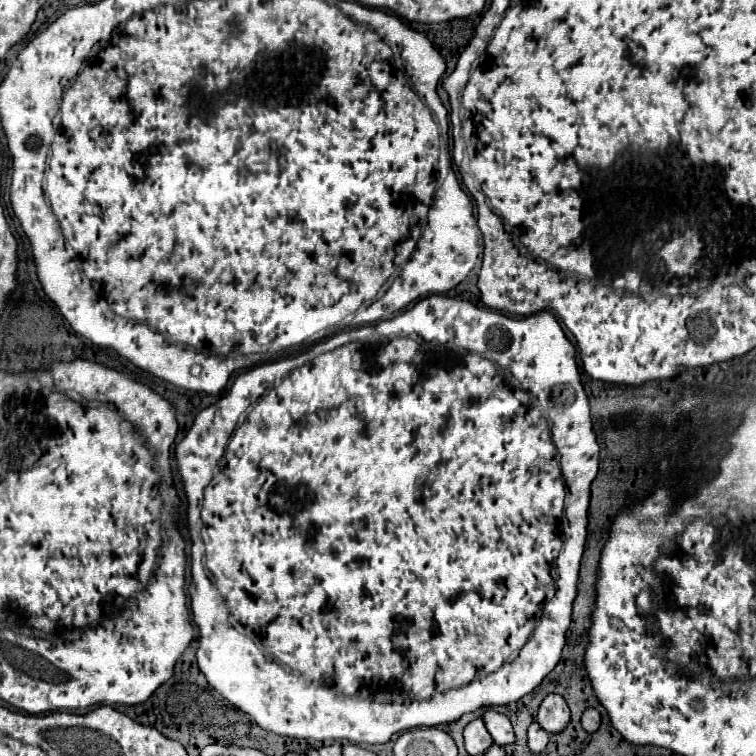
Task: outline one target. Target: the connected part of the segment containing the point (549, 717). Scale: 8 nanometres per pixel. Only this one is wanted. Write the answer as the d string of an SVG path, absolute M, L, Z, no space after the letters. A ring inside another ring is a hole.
M549 694L539 706L537 722L551 734L561 732L569 724L569 706L563 696Z

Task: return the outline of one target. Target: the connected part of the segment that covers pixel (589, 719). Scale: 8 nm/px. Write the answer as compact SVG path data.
M587 708L587 710L583 712L581 724L583 724L585 732L597 732L597 728L599 728L599 724L601 724L601 714L599 714L599 710Z

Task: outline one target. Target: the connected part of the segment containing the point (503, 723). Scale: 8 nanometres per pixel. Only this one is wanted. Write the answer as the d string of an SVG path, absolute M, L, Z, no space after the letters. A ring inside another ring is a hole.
M487 710L483 714L483 720L485 720L485 726L487 726L489 734L493 736L495 744L507 746L507 744L515 742L515 734L513 734L511 722L509 722L509 718L505 714L495 712L495 710Z

